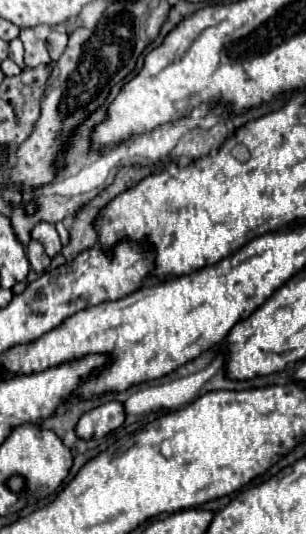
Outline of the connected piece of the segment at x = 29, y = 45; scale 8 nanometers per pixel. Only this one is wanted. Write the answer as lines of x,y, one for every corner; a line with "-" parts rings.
22,28
18,38
24,44
24,62
26,62
26,66
38,66
42,62
50,62
50,56
48,56
48,50
46,50
44,42
34,36
32,28

